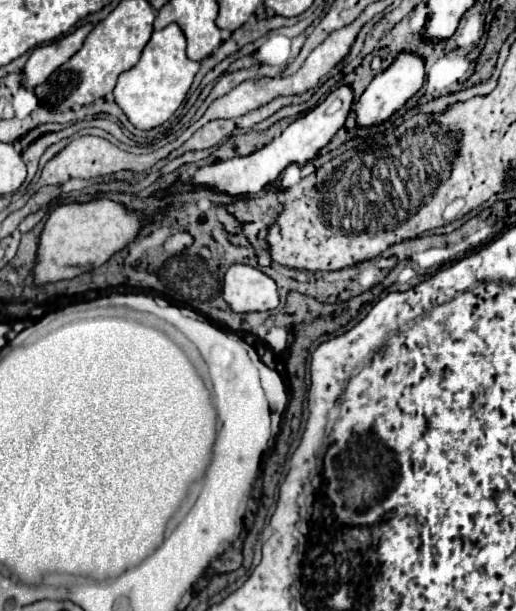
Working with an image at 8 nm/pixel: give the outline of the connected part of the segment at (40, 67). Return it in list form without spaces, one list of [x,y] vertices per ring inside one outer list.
[[[87,23],[87,25],[77,27],[71,35],[61,37],[55,45],[41,45],[41,47],[37,47],[31,53],[31,57],[29,57],[29,61],[27,61],[25,69],[23,69],[23,77],[25,77],[23,83],[25,83],[25,87],[33,91],[59,65],[69,61],[81,49],[81,45],[83,45],[85,37],[91,33],[91,29],[93,29],[93,25]]]

